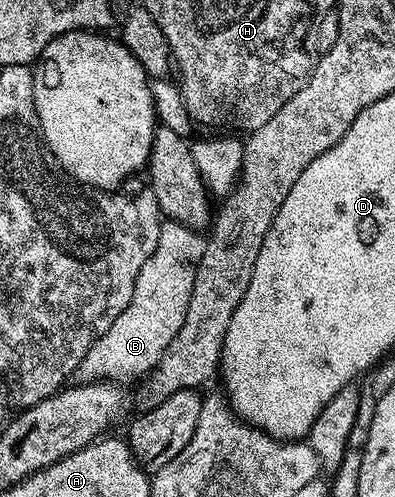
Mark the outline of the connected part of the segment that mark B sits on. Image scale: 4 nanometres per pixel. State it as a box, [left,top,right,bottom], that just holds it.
[79,219,205,381]

